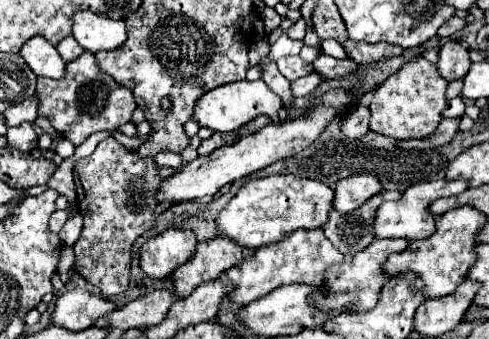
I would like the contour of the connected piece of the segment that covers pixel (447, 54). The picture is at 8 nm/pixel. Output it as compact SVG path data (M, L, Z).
M447 41L441 49L439 49L439 61L437 61L437 69L439 75L447 81L455 81L467 75L471 67L471 59L469 59L469 51L459 43L459 41Z

